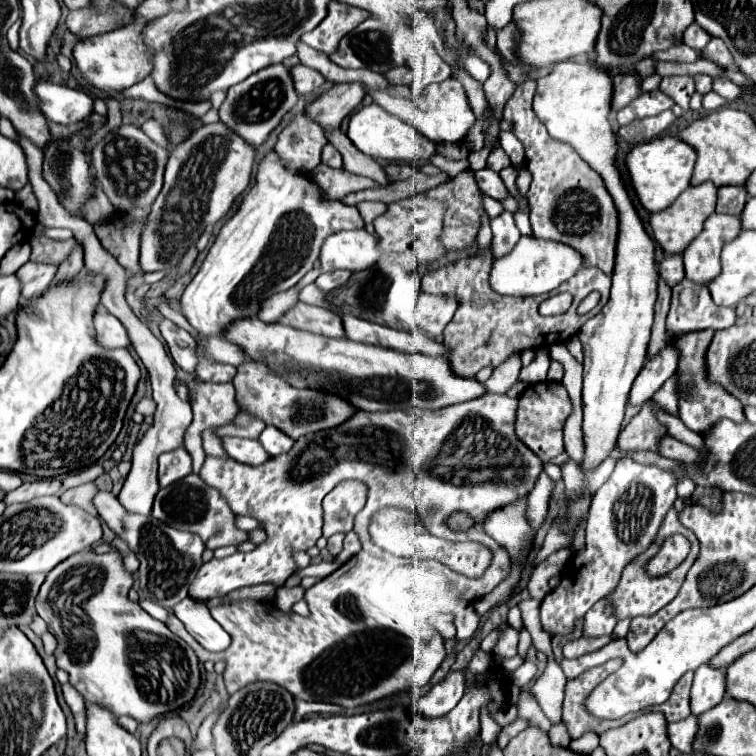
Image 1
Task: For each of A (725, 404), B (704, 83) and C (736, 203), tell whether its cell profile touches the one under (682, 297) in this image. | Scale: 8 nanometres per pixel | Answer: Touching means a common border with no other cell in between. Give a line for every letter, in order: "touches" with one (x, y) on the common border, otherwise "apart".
A: touches (693, 332)
B: apart
C: apart

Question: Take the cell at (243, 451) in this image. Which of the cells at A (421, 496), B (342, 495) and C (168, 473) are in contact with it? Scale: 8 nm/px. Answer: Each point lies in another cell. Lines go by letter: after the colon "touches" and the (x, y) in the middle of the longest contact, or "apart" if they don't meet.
A: touches (245, 463)
B: apart
C: apart

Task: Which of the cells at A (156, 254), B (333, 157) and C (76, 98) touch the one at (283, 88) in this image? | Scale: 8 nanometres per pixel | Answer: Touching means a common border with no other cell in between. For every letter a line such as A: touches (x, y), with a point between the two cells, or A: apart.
A: touches (238, 134)
B: apart
C: apart

